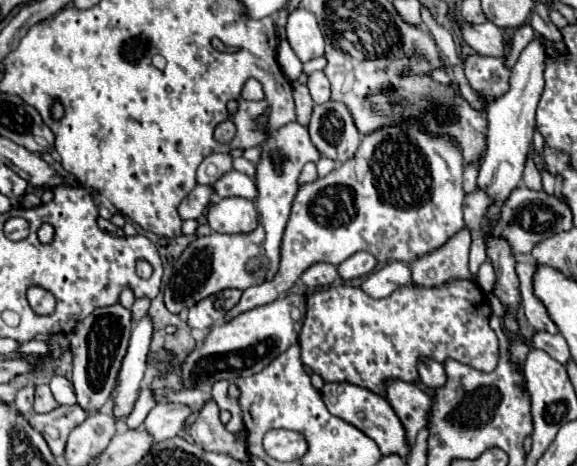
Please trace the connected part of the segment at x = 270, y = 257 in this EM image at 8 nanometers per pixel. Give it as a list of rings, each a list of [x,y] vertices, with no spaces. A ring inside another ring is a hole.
[[[288,123],[286,127],[270,133],[268,141],[262,145],[262,159],[256,167],[256,187],[258,197],[254,201],[258,209],[258,229],[252,233],[238,233],[238,235],[220,235],[212,233],[206,237],[194,239],[180,259],[174,263],[174,273],[170,283],[164,289],[164,305],[170,313],[178,315],[184,309],[194,307],[198,301],[206,299],[212,293],[224,291],[224,289],[248,289],[250,285],[256,285],[264,281],[264,277],[276,269],[280,259],[280,246],[282,233],[290,215],[292,199],[298,191],[298,175],[302,167],[308,161],[318,161],[322,155],[310,141],[308,129],[300,123]],[[254,257],[262,257],[264,265],[256,271],[248,271],[248,261]]]

